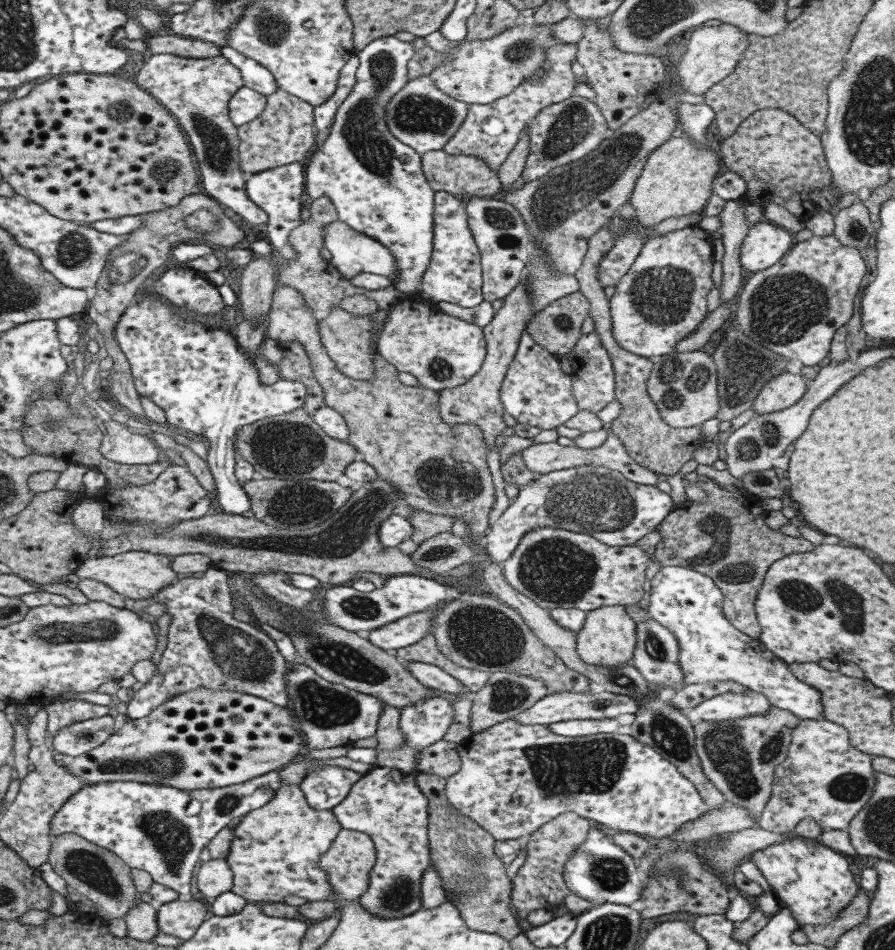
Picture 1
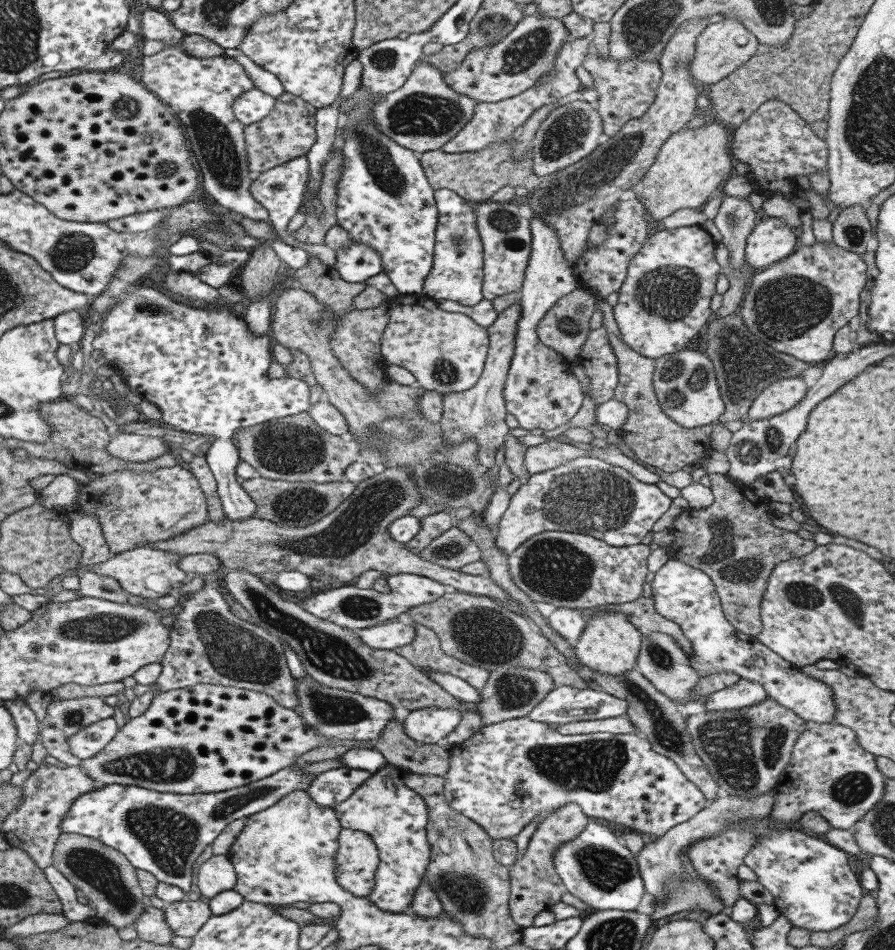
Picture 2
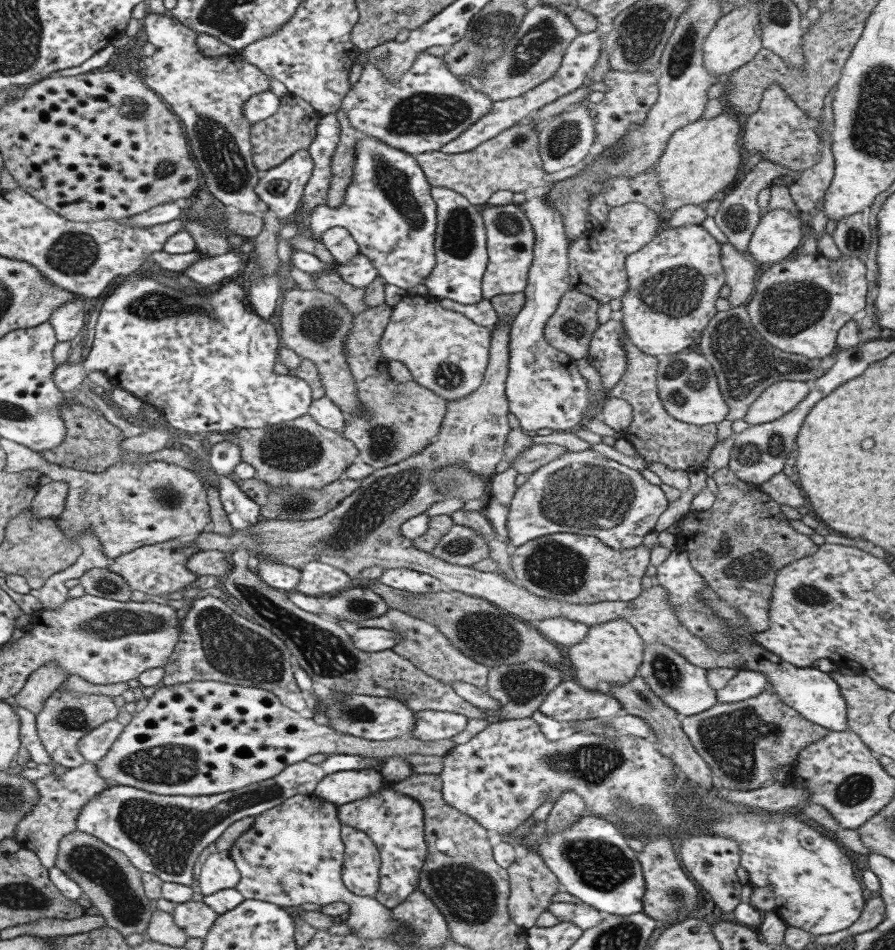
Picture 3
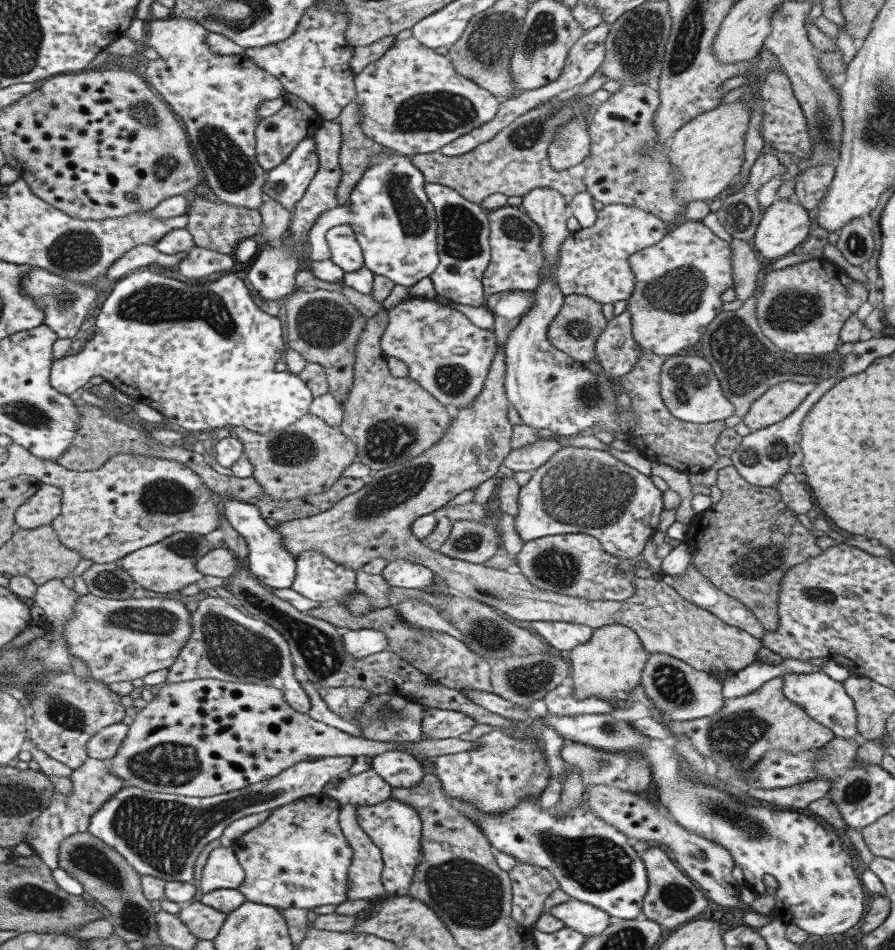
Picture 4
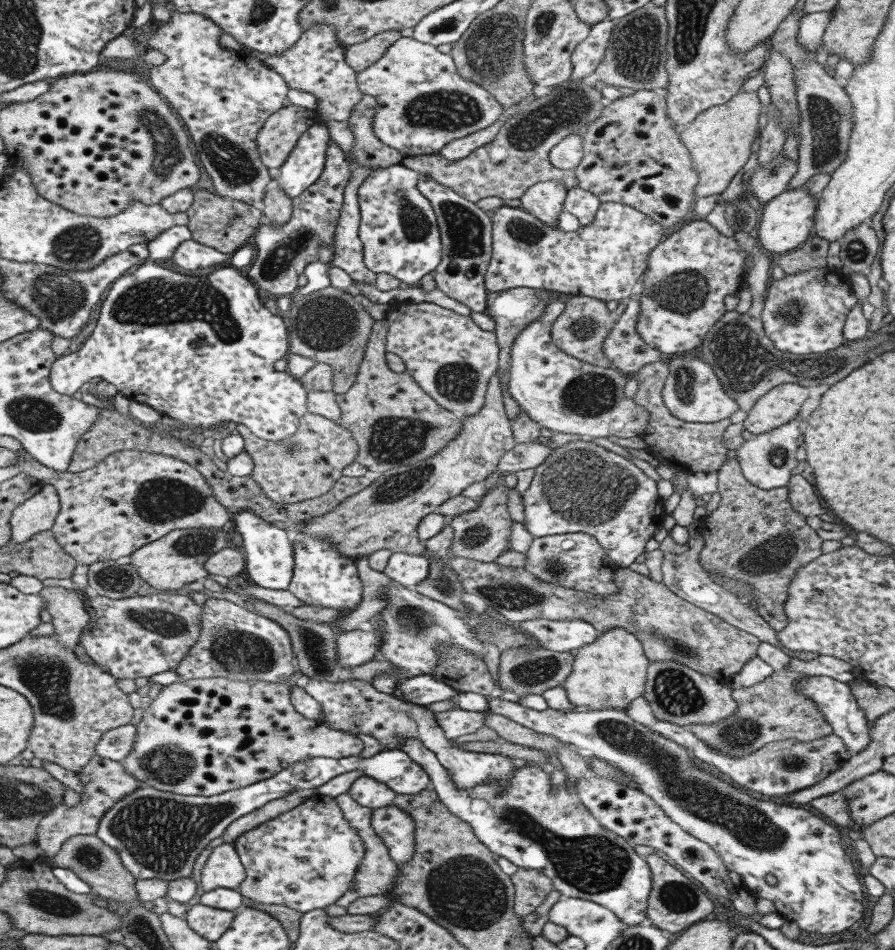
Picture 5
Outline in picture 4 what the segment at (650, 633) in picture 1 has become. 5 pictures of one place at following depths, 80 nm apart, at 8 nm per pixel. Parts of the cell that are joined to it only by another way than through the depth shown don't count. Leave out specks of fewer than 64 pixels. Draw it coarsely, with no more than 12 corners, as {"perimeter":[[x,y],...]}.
{"perimeter":[[649,653],[640,685],[678,724],[723,706],[722,682]]}

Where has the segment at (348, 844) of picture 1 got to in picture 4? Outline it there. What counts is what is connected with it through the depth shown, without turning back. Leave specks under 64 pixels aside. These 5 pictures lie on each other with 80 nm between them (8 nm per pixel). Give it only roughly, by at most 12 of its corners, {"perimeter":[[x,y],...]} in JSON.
{"perimeter":[[341,804],[341,832],[352,850],[347,899],[380,899],[381,853]]}

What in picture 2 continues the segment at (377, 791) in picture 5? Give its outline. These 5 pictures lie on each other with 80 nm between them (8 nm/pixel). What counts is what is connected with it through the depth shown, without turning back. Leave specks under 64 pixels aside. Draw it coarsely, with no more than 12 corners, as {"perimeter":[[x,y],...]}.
{"perimeter":[[349,767],[315,775],[305,791],[319,806],[348,799],[370,772]]}

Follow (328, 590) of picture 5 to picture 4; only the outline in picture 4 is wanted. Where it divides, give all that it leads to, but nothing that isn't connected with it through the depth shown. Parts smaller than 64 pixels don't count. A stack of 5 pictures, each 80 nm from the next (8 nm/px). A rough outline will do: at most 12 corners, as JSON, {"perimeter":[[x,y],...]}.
{"perimeter":[[314,550],[294,559],[290,589],[320,605],[357,594],[355,573]]}

